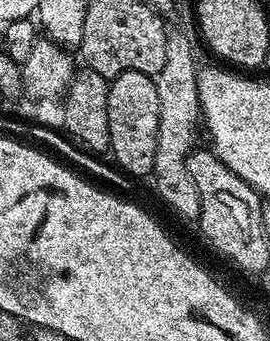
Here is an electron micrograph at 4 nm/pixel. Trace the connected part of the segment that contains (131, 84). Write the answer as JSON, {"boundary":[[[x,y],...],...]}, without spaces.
{"boundary":[[[128,71],[114,77],[107,93],[107,125],[112,162],[130,177],[148,176],[155,161],[159,126],[159,98],[154,76]]]}

